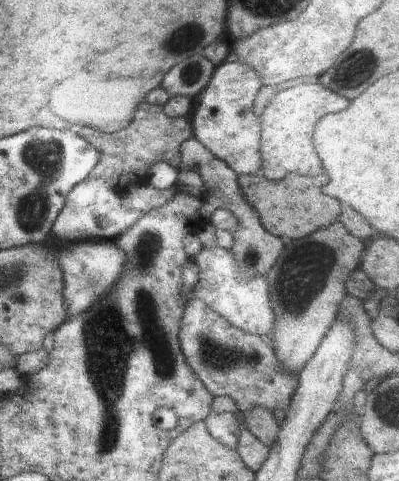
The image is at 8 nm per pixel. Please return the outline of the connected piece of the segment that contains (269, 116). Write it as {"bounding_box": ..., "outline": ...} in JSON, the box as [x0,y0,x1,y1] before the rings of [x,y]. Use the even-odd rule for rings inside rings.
{"bounding_box":[262,83,350,179],"outline":[[[300,83],[290,89],[280,91],[262,113],[262,155],[264,155],[264,175],[268,179],[282,179],[282,173],[300,173],[300,175],[320,175],[322,165],[312,145],[312,129],[316,121],[328,113],[338,113],[350,103],[324,89],[318,83]],[[284,167],[284,169],[282,169]],[[288,169],[288,171],[286,171]]]}

